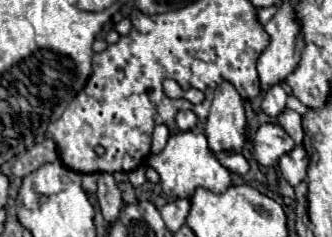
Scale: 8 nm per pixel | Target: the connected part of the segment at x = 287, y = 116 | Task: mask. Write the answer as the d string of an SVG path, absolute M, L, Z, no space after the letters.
M283 109L283 111L279 113L277 121L279 121L279 125L281 125L289 135L291 135L291 139L293 139L297 145L301 145L301 141L303 141L301 115L297 115L297 113L291 111L291 109Z

